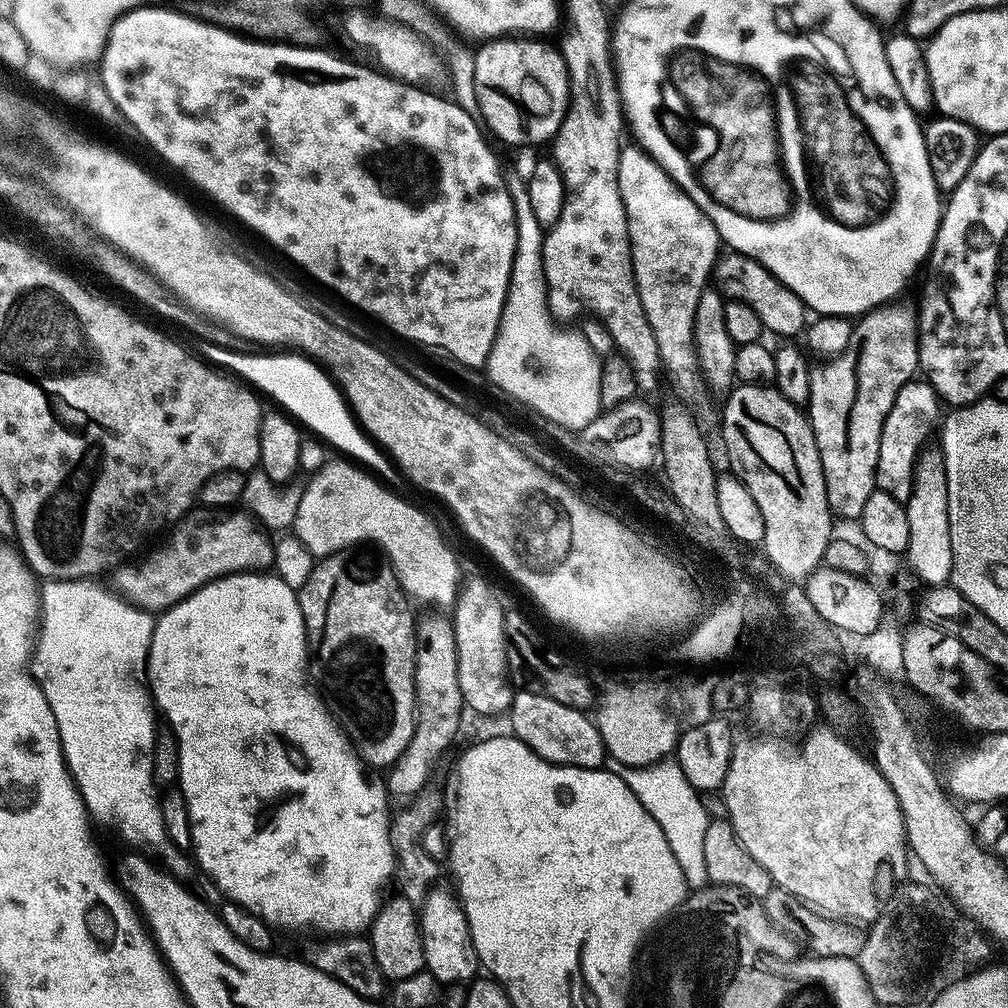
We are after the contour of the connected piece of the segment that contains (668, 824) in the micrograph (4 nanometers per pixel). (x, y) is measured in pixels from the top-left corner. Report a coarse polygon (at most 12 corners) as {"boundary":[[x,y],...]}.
{"boundary":[[679,764],[618,775],[658,822],[689,889],[709,887],[710,813]]}

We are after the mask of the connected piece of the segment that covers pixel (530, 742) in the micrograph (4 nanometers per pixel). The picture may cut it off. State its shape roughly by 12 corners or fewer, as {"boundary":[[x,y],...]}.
{"boundary":[[539,690],[512,697],[511,735],[568,768],[598,768],[587,711]]}

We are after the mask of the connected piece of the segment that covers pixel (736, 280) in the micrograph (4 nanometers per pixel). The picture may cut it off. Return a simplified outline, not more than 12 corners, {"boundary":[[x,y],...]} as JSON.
{"boundary":[[729,251],[714,269],[727,299],[754,306],[769,333],[796,338],[806,305],[753,256]]}

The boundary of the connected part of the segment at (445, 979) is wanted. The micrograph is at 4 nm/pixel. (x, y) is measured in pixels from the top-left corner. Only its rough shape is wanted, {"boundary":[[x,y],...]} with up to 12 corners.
{"boundary":[[455,891],[419,905],[424,967],[441,986],[482,965]]}

